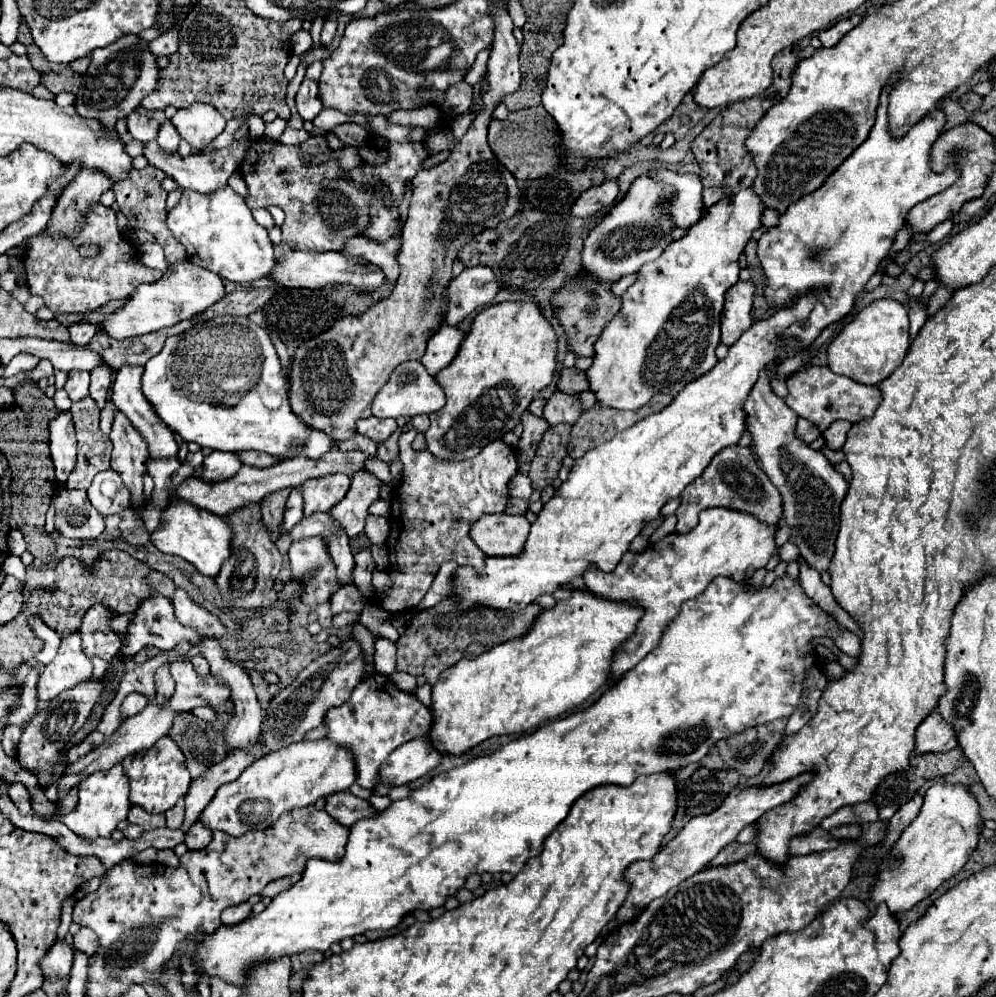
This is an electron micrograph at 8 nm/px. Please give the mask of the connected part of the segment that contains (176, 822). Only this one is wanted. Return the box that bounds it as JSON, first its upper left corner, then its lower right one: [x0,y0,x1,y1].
[165,797,185,829]

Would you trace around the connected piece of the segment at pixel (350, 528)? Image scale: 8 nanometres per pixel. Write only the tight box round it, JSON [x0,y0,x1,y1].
[329,473,381,537]

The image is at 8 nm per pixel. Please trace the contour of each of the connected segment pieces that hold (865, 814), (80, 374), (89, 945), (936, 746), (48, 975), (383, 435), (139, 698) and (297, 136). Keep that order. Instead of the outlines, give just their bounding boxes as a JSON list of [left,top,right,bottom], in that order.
[[821,803,879,831],[65,371,89,401],[73,927,97,957],[915,711,957,753],[39,937,73,981],[357,417,397,443],[123,693,147,719],[277,127,309,145]]

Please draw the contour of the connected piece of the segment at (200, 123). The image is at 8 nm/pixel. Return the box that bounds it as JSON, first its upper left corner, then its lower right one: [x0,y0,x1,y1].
[171,103,225,151]

